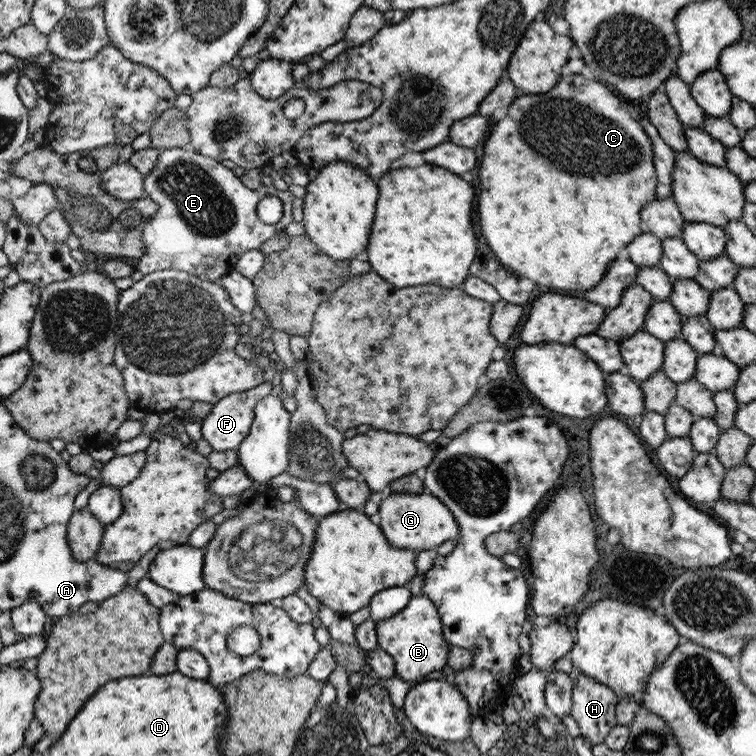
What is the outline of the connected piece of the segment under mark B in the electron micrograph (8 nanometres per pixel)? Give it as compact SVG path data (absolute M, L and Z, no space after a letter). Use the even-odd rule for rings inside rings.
M411 596L409 603L392 618L375 624L378 648L393 659L395 676L415 686L428 678L437 676L447 665L450 645L441 633L441 620L432 604L425 596Z

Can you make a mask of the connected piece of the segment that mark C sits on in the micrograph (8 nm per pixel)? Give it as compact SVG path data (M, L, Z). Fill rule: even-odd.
M562 75L557 84L539 95L518 94L507 110L494 116L493 122L499 120L495 126L491 126L489 136L483 144L483 156L479 160L479 196L477 196L477 216L479 216L479 228L481 236L485 238L487 246L509 272L515 272L519 278L529 278L534 282L538 290L589 290L597 286L607 270L607 266L625 252L629 242L639 236L644 230L639 210L655 200L657 185L653 166L653 148L650 139L643 131L642 125L635 120L625 108L621 108L618 96L613 94L606 84L598 80L586 79L581 75Z

